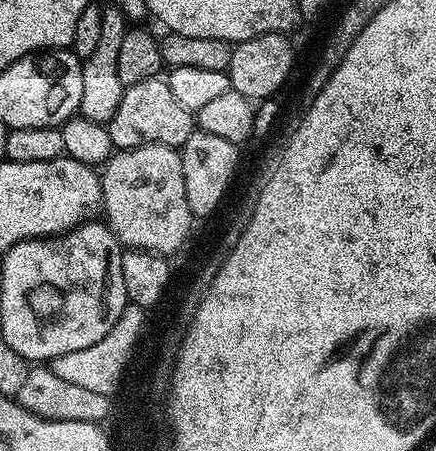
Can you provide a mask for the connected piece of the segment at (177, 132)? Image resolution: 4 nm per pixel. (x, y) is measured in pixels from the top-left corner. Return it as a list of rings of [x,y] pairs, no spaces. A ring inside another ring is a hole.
[[[158,76],[146,79],[142,83],[127,86],[122,95],[122,103],[118,103],[118,111],[114,111],[107,127],[110,131],[113,146],[117,150],[133,149],[143,145],[165,145],[171,149],[179,150],[186,143],[186,139],[190,139],[190,135],[194,132],[194,115],[189,109],[182,107],[182,103],[178,103],[178,99],[174,99],[167,80],[163,76]]]

